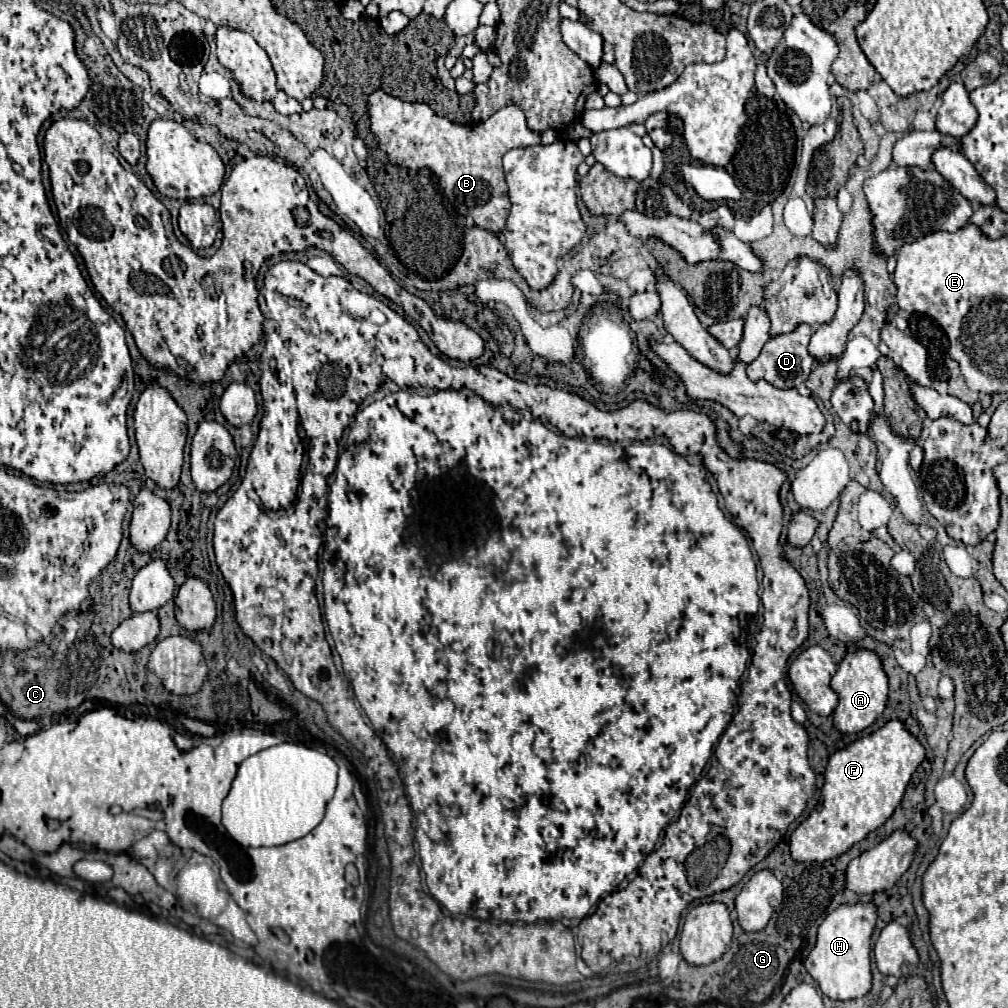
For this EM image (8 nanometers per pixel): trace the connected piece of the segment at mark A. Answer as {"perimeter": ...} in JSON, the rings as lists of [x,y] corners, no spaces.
{"perimeter":[[[857,648],[853,652],[847,652],[841,664],[837,666],[837,672],[831,680],[831,688],[839,694],[839,706],[835,708],[833,714],[837,730],[853,734],[871,726],[887,704],[887,674],[883,670],[879,654],[867,648]]]}

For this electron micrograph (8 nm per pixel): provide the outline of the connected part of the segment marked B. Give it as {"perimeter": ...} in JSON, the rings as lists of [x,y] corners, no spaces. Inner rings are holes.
{"perimeter":[[[383,90],[373,92],[367,100],[367,106],[369,106],[369,116],[371,116],[371,132],[377,136],[379,148],[383,152],[387,152],[387,156],[393,164],[413,168],[413,170],[429,168],[439,178],[439,184],[441,184],[447,200],[457,208],[459,214],[471,216],[475,220],[475,226],[481,226],[495,234],[499,234],[503,230],[511,204],[509,204],[509,196],[507,196],[507,184],[505,184],[505,176],[503,176],[501,158],[505,152],[513,150],[513,148],[527,148],[527,146],[541,142],[541,134],[527,126],[527,118],[517,104],[511,102],[505,108],[499,108],[497,112],[493,112],[491,118],[473,122],[467,126],[435,116],[435,112],[427,104],[419,104],[419,102],[409,104],[399,98],[387,96]]]}

